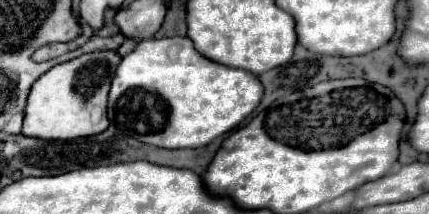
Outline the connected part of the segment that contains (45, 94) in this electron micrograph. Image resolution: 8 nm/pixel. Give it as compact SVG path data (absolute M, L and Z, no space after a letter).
M105 50L83 54L45 72L29 90L21 134L41 140L71 140L103 132L109 126L107 94L119 62L117 52Z

